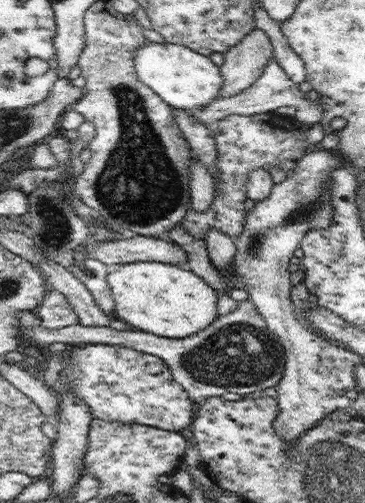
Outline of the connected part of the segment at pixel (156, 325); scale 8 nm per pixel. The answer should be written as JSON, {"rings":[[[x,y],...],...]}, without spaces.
{"rings":[[[129,262],[110,268],[106,280],[113,295],[114,317],[139,330],[165,338],[185,338],[209,328],[218,318],[218,293],[185,265]]]}

